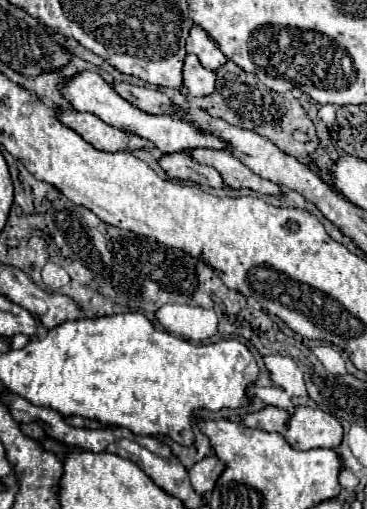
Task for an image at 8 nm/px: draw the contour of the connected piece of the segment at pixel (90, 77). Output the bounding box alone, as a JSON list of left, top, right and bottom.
[61,71,227,153]

